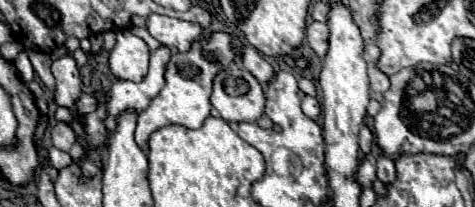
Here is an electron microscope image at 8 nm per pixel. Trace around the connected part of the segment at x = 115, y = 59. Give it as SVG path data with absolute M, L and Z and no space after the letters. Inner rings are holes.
M130 30L116 32L116 46L108 58L112 76L130 82L144 80L148 72L148 60L150 50L142 38L134 36Z

